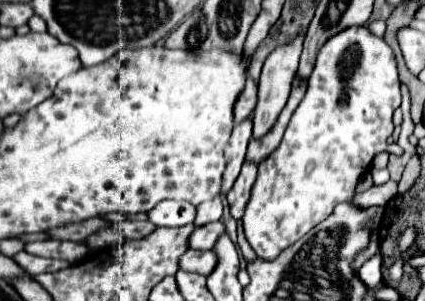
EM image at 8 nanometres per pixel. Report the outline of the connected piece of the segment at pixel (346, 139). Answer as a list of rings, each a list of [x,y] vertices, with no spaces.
[[[348,27],[324,43],[306,95],[296,107],[280,147],[258,165],[258,179],[242,217],[246,241],[260,259],[276,259],[286,247],[324,221],[338,203],[354,195],[360,177],[370,171],[372,159],[390,147],[388,139],[394,131],[392,111],[396,107],[400,107],[398,69],[394,53],[384,39],[372,35],[368,27]]]

